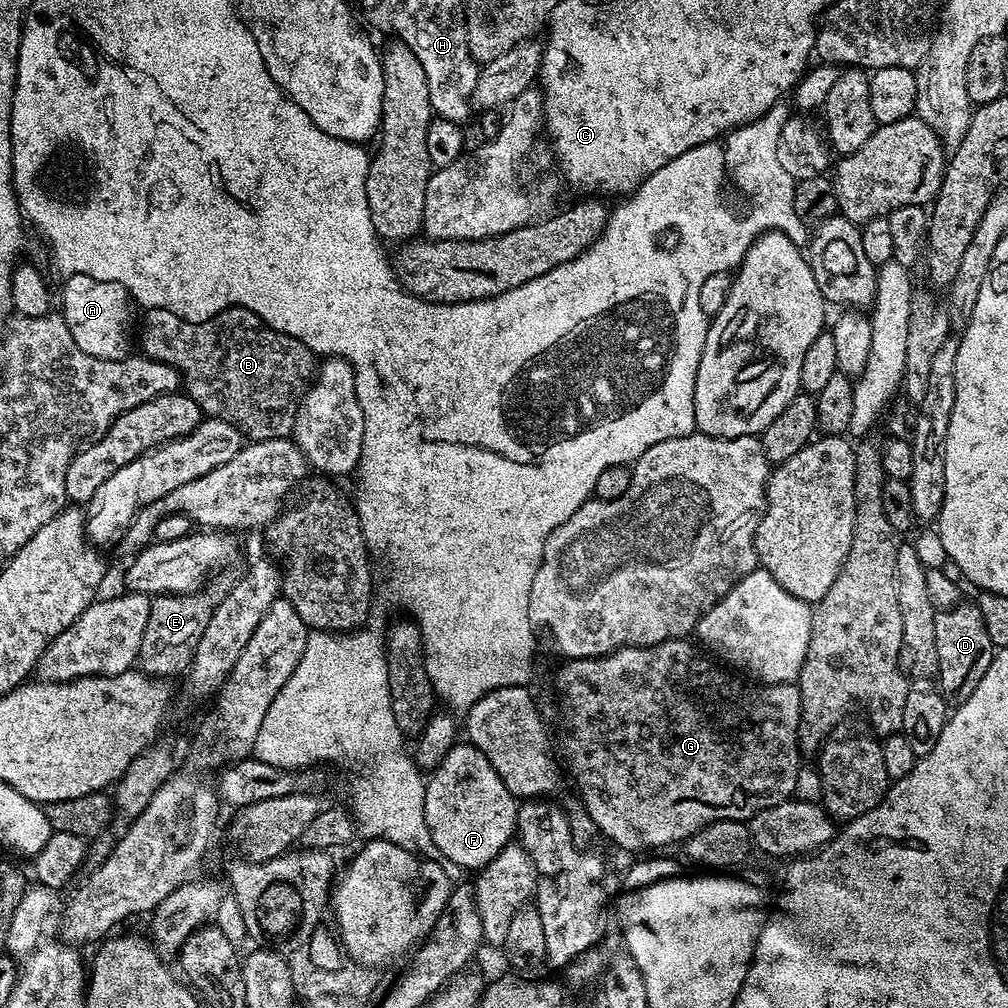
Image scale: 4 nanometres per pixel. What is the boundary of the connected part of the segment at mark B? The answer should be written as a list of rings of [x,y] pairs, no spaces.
[[[229,306],[209,320],[187,320],[165,308],[150,308],[143,314],[143,355],[175,365],[182,377],[183,391],[196,400],[201,413],[229,420],[245,433],[257,432],[255,435],[260,438],[291,433],[296,405],[318,368],[317,353],[311,348],[290,334],[274,330],[258,314],[245,308]]]

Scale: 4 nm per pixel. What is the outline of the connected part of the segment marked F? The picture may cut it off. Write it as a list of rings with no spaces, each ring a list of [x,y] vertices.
[[[457,742],[427,777],[424,789],[432,845],[442,850],[449,865],[482,870],[513,839],[517,797],[502,782],[488,755],[471,742]]]

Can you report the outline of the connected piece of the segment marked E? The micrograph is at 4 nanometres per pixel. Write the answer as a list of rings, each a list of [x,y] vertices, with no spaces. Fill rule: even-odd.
[[[204,591],[157,595],[151,601],[149,618],[146,628],[142,630],[137,656],[141,669],[148,675],[164,678],[176,673],[180,668],[185,669],[191,663],[193,645],[206,625],[214,605],[214,596]]]

